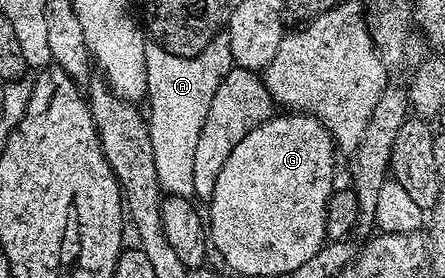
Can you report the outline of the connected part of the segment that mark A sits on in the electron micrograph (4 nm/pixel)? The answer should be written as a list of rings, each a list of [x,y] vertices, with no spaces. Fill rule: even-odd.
[[[219,32],[204,52],[191,58],[181,58],[157,44],[144,48],[146,69],[146,98],[150,102],[148,125],[152,136],[152,156],[156,156],[156,176],[167,195],[190,198],[194,194],[192,184],[192,159],[196,156],[196,144],[200,140],[200,128],[208,117],[208,107],[216,88],[224,84],[224,76],[235,69],[229,33]]]

